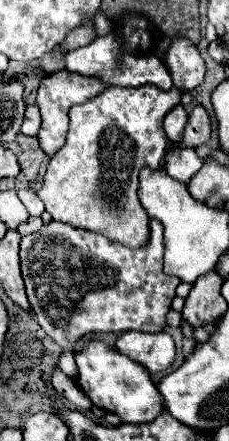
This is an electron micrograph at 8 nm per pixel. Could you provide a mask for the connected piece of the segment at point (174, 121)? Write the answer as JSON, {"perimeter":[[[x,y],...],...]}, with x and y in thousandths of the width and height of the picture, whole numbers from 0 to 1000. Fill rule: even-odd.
{"perimeter":[[[795,236],[725,259],[725,268],[716,268],[716,299],[725,299],[742,322],[786,322],[795,317],[812,277],[821,277],[821,259],[812,259]]]}

